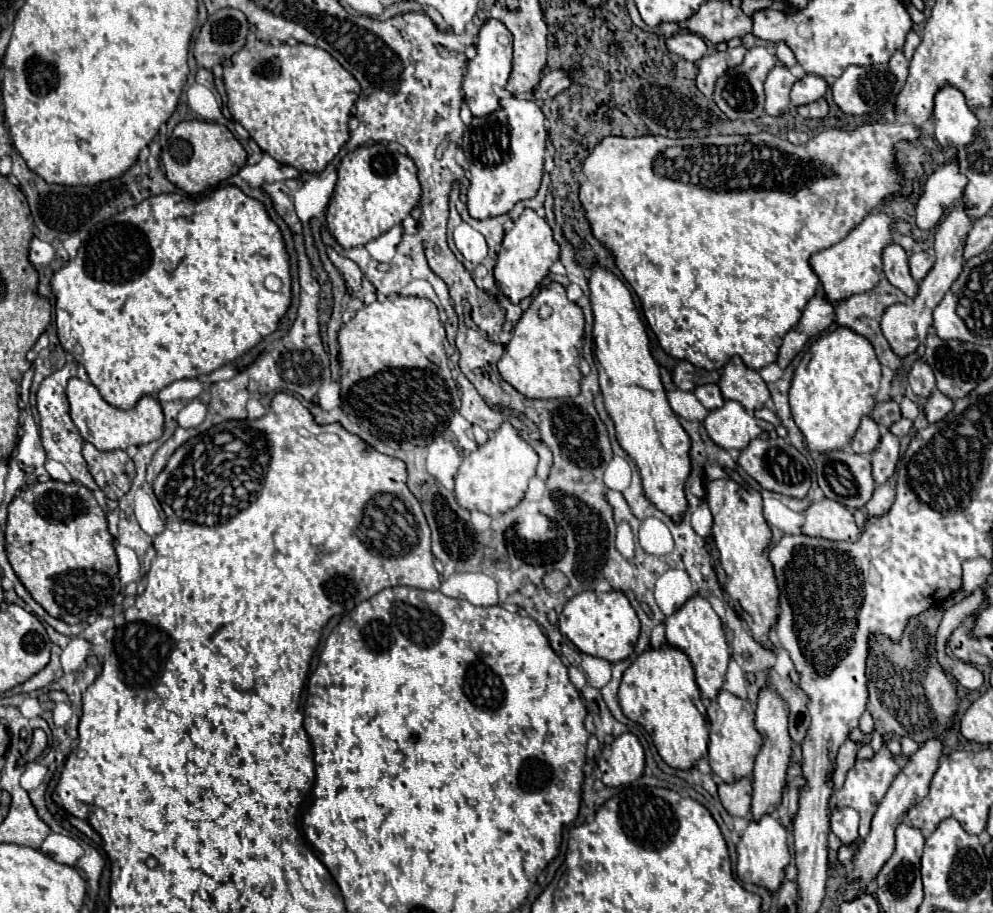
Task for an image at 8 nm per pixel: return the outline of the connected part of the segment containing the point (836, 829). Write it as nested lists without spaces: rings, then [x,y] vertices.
[[[834,806],[830,810],[830,828],[844,844],[856,840],[858,838],[858,812],[848,810],[848,808],[838,810],[838,806]]]

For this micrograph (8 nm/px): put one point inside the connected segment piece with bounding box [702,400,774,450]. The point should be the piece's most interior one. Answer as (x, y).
(731, 426)

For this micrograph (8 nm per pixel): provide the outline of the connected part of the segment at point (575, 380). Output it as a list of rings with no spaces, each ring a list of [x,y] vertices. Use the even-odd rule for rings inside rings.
[[[552,282],[548,286],[544,286],[538,296],[532,300],[530,308],[522,314],[522,318],[518,320],[518,324],[512,330],[512,340],[508,342],[508,346],[504,348],[504,354],[498,362],[498,372],[502,374],[502,378],[514,386],[522,396],[526,398],[540,398],[540,400],[548,400],[548,398],[564,398],[564,396],[578,396],[580,394],[580,380],[582,374],[578,370],[580,366],[580,346],[582,346],[582,336],[584,336],[584,314],[580,310],[578,304],[570,302],[566,298],[566,288],[558,282]],[[540,304],[550,304],[552,314],[550,318],[542,320],[538,316],[538,306]]]

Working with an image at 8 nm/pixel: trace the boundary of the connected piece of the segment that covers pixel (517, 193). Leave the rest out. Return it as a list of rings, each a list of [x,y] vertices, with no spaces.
[[[514,96],[500,100],[500,110],[494,114],[472,118],[472,124],[462,138],[466,170],[470,172],[468,212],[472,218],[486,220],[508,214],[516,202],[532,198],[538,192],[548,140],[544,122],[546,118],[538,104]]]

